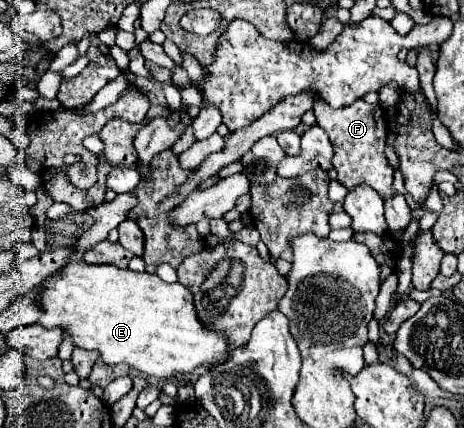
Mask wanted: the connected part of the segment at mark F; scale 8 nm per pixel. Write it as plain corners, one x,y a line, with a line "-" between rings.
315,98
313,106
317,126
321,126
333,148
333,166
337,170
337,180
343,184
347,190
353,190
359,184
365,184
373,188
383,200
395,196
393,190
393,168
389,166
385,158
385,140
387,140
387,120
379,104
367,104
365,100
355,100
347,108
331,108
327,102

